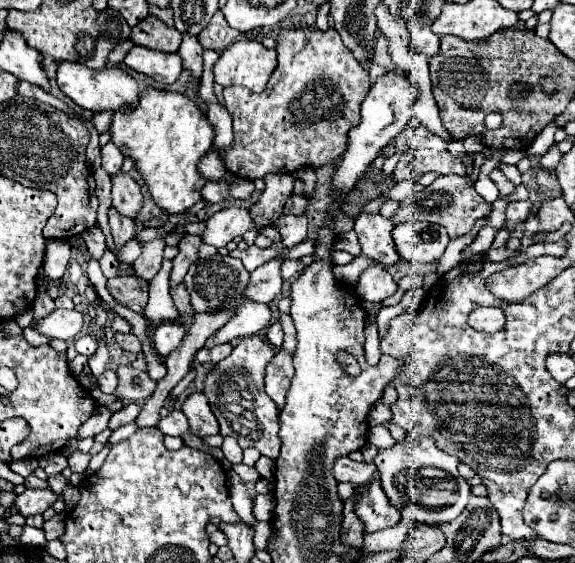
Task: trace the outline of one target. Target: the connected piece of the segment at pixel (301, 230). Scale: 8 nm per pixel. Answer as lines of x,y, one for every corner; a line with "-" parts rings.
282,215
274,224
283,238
282,243
291,248
307,238
308,221
304,215

